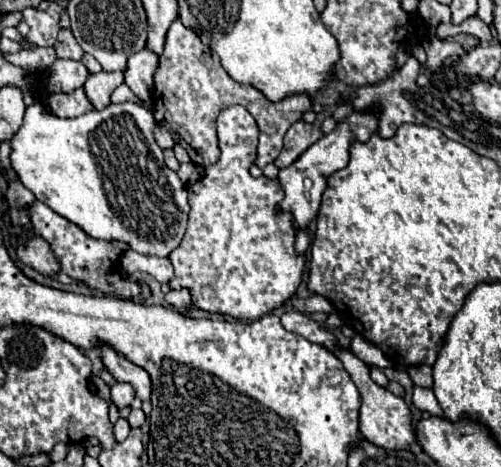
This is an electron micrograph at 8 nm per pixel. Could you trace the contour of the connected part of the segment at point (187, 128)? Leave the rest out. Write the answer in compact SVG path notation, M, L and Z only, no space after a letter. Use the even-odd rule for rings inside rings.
M176 19L168 29L164 53L160 55L160 67L154 77L156 123L164 125L166 131L172 135L174 143L182 145L188 151L192 163L200 167L208 167L214 161L218 161L216 117L222 109L232 105L246 107L260 127L260 143L258 143L258 157L256 157L256 165L260 169L278 157L278 153L282 151L282 139L286 131L294 123L302 121L302 115L306 111L312 111L310 97L302 97L302 95L288 97L286 101L274 105L272 101L266 101L266 97L262 97L258 89L234 81L220 65L218 55L212 53L210 47L202 45L198 35L192 29L186 29Z

